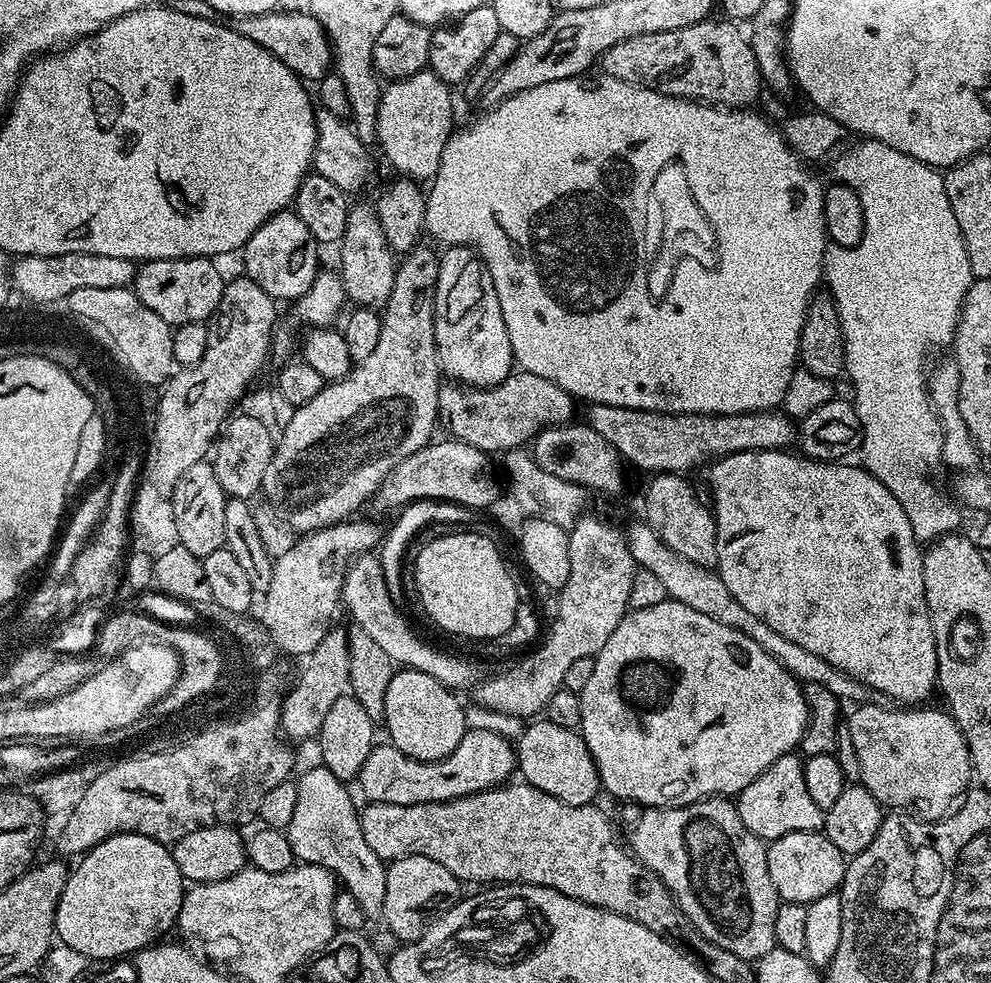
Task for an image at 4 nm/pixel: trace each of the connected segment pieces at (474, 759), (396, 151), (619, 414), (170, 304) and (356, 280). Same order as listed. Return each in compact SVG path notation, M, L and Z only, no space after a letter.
M469 728L468 740L462 742L444 760L435 760L427 764L425 760L415 760L402 750L398 750L391 742L377 743L366 758L358 777L358 785L364 791L364 800L377 804L393 804L394 806L414 806L415 804L445 804L448 800L460 800L463 796L471 796L473 792L487 792L490 788L503 785L511 772L517 771L516 750L513 741L507 736L491 732L485 728Z
M431 70L416 72L405 80L391 81L380 93L378 106L378 126L376 138L378 148L384 151L384 156L397 168L401 177L417 182L431 181L438 166L442 162L442 150L446 150L448 137L454 131L452 125L452 92L453 89L438 78Z
M594 404L587 409L586 422L629 465L641 468L647 474L659 474L661 472L674 472L688 474L691 468L699 464L711 465L714 458L738 454L739 452L775 452L789 447L788 443L794 440L794 424L788 416L779 411L770 412L747 412L746 414L726 414L725 416L703 416L702 414L674 414L673 412L647 412L646 410L634 410L626 406L606 406Z
M189 256L186 260L146 260L143 261L136 269L136 278L134 281L134 291L139 300L162 322L173 326L178 324L202 324L211 321L213 312L216 311L221 300L224 298L224 286L226 276L223 276L215 268L213 261L206 256Z
M353 203L349 207L344 239L340 241L338 251L340 251L338 271L347 299L353 305L362 308L383 309L394 290L398 260L386 242L386 234L371 203Z

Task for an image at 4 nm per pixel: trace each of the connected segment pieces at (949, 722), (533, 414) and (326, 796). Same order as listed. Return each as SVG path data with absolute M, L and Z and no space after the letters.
M861 703L846 716L846 726L854 742L854 754L858 754L860 780L864 787L870 790L870 794L874 794L874 798L885 809L912 810L908 808L917 804L924 808L923 815L929 821L941 819L965 795L969 787L968 779L971 781L974 776L968 744L960 733L960 727L944 710L939 712L936 708L924 708L928 706L920 706L915 710L905 710L900 706L892 709L872 703Z
M523 370L513 371L500 384L492 388L469 388L455 382L448 382L440 390L439 419L448 427L447 435L454 440L461 440L478 450L489 454L500 454L509 448L524 448L535 440L543 428L554 428L557 424L566 424L573 419L572 411L578 407L577 401L562 386L550 382L550 378L538 378Z
M323 766L312 768L304 777L299 777L298 806L296 807L296 828L294 856L301 864L317 864L328 868L335 874L337 881L358 898L365 917L383 917L386 906L386 874L385 861L370 850L366 838L362 834L358 804L352 801L348 793L349 785L339 780L330 770Z

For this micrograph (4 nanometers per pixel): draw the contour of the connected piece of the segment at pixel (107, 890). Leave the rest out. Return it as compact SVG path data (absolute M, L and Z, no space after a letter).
M117 832L101 844L95 844L75 864L68 873L68 881L56 907L54 929L55 939L70 946L70 950L78 950L78 954L90 962L116 960L119 956L131 957L141 948L167 937L164 935L177 927L186 881L178 870L178 862L174 862L169 845L160 844L154 838L146 838L137 832Z

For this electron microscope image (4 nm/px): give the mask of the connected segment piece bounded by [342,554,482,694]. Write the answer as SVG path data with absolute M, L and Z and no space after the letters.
M365 554L352 561L348 572L344 575L344 591L342 604L352 615L352 624L362 626L386 654L390 654L393 665L400 668L413 668L422 674L430 674L430 678L438 678L442 686L451 688L457 694L475 689L482 679L480 668L472 660L464 656L451 656L448 652L439 652L432 644L427 644L422 637L416 636L414 629L408 625L408 620L403 616L401 609L391 600L390 593L383 580L383 570L379 559L375 555Z

